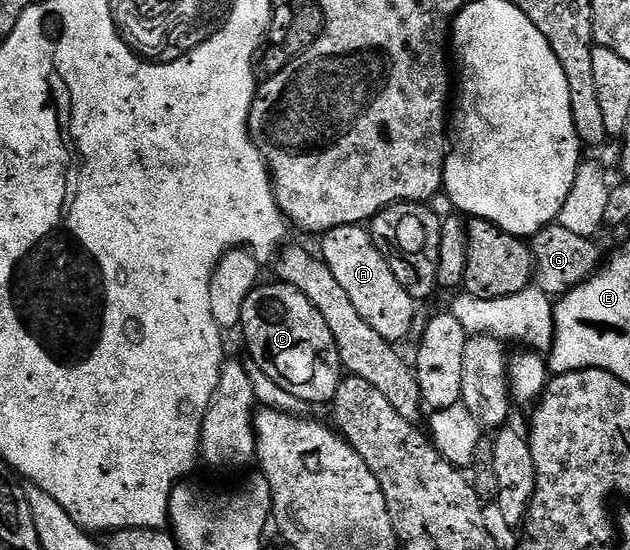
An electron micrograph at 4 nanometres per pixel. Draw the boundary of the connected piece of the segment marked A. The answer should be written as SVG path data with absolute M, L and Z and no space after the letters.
M344 225L325 232L321 239L320 257L347 291L352 305L356 305L356 313L360 313L360 317L380 333L380 337L389 343L401 344L401 339L414 327L416 300L404 285L400 285L400 281L396 281L396 273L392 273L380 249L376 249L369 230L362 225Z

